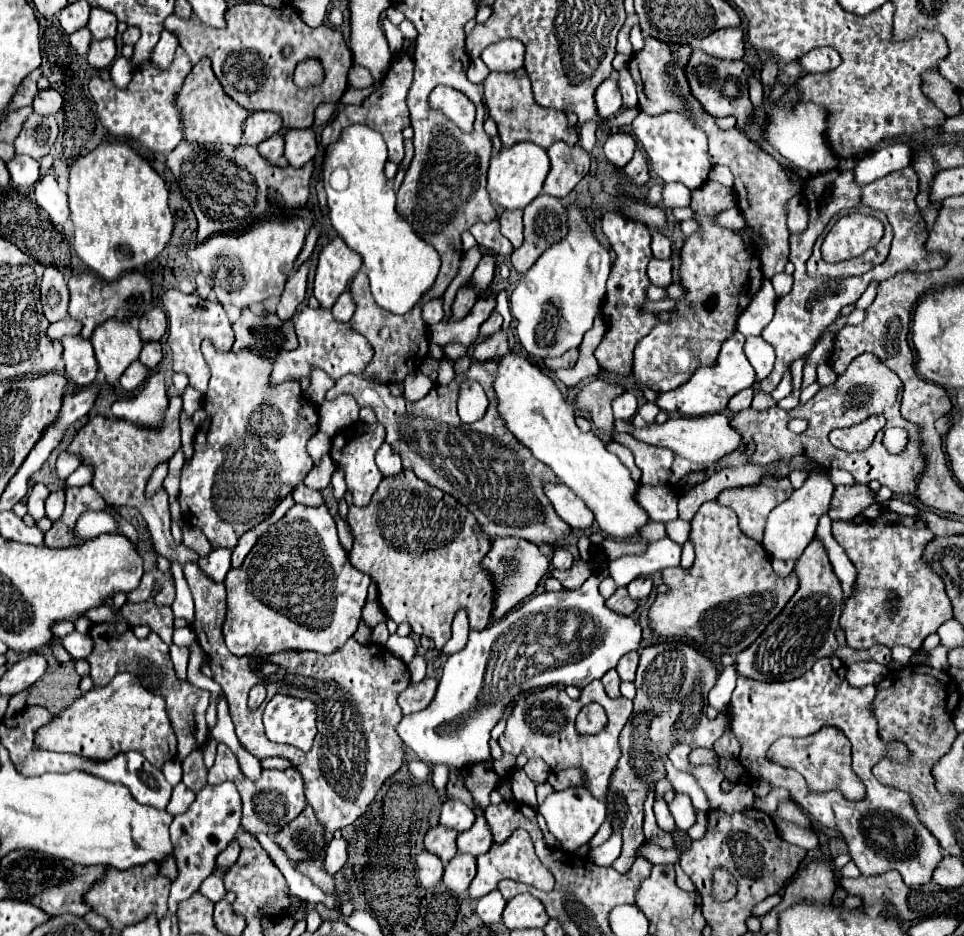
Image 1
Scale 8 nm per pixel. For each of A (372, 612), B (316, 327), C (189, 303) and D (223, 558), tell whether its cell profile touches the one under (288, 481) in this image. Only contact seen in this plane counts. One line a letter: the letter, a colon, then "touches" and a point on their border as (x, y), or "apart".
A: apart
B: touches (281, 383)
C: touches (207, 362)
D: touches (222, 547)

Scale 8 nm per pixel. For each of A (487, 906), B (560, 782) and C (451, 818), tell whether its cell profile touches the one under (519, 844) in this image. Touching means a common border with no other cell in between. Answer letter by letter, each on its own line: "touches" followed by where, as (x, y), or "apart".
A: touches (485, 894)
B: apart
C: apart

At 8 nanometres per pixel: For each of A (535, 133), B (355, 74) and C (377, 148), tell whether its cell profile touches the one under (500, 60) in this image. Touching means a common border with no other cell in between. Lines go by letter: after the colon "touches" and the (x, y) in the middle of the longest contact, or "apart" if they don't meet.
A: touches (507, 71)
B: apart
C: apart

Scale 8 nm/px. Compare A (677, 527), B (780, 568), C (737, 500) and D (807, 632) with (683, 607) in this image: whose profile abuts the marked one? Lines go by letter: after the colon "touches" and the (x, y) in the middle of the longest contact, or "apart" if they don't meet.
A: touches (689, 529)
B: touches (776, 574)
C: touches (738, 521)
D: touches (775, 616)

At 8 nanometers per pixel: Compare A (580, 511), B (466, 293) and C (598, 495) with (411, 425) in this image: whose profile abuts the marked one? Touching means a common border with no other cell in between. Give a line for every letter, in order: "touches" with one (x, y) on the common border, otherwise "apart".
A: touches (551, 503)
B: apart
C: touches (511, 432)

